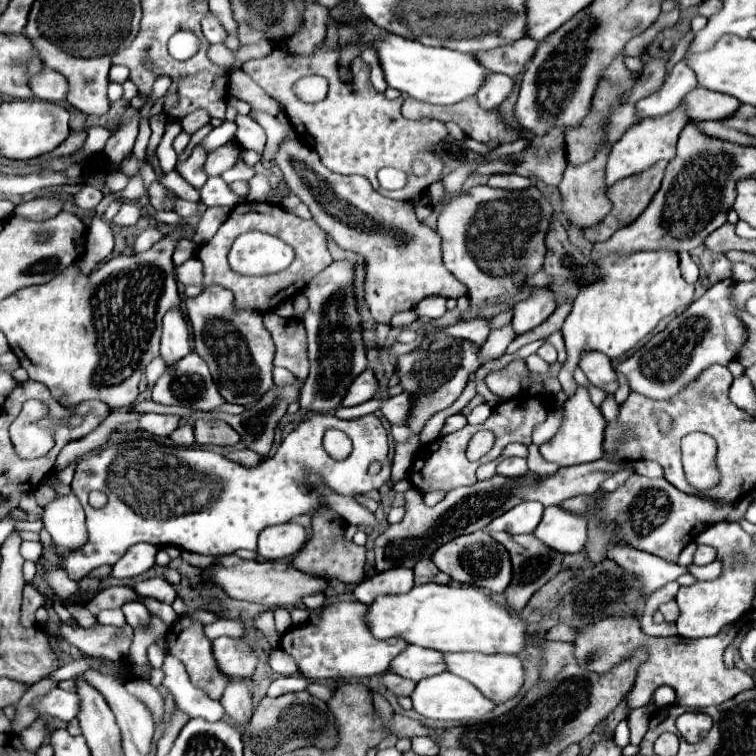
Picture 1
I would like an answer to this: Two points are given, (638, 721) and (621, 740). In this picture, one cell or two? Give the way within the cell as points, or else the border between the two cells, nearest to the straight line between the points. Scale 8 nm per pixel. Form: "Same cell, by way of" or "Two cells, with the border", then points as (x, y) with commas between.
Two cells, with the border (627, 719), (631, 735), (630, 744)

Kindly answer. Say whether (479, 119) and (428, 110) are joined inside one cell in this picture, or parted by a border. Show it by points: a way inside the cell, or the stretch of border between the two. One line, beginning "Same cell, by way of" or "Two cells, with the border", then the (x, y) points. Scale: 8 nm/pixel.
Same cell, by way of (453, 110)

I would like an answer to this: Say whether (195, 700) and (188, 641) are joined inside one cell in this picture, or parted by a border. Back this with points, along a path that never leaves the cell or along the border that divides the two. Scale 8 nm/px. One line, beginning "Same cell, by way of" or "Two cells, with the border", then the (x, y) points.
Two cells, with the border (167, 652), (184, 664), (192, 685), (201, 689), (210, 699), (220, 701)

